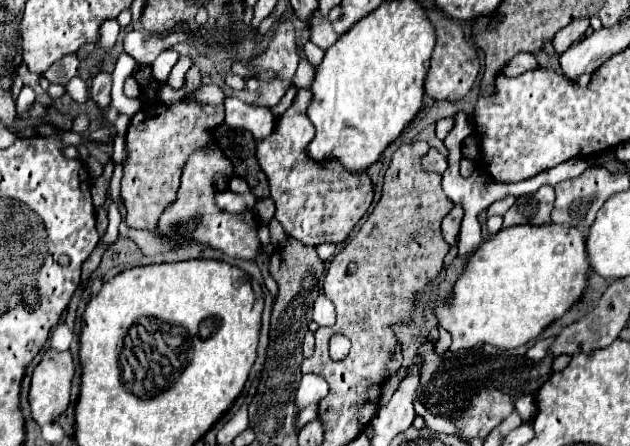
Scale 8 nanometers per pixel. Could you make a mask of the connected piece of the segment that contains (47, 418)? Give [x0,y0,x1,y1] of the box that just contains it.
[29,350,75,426]

